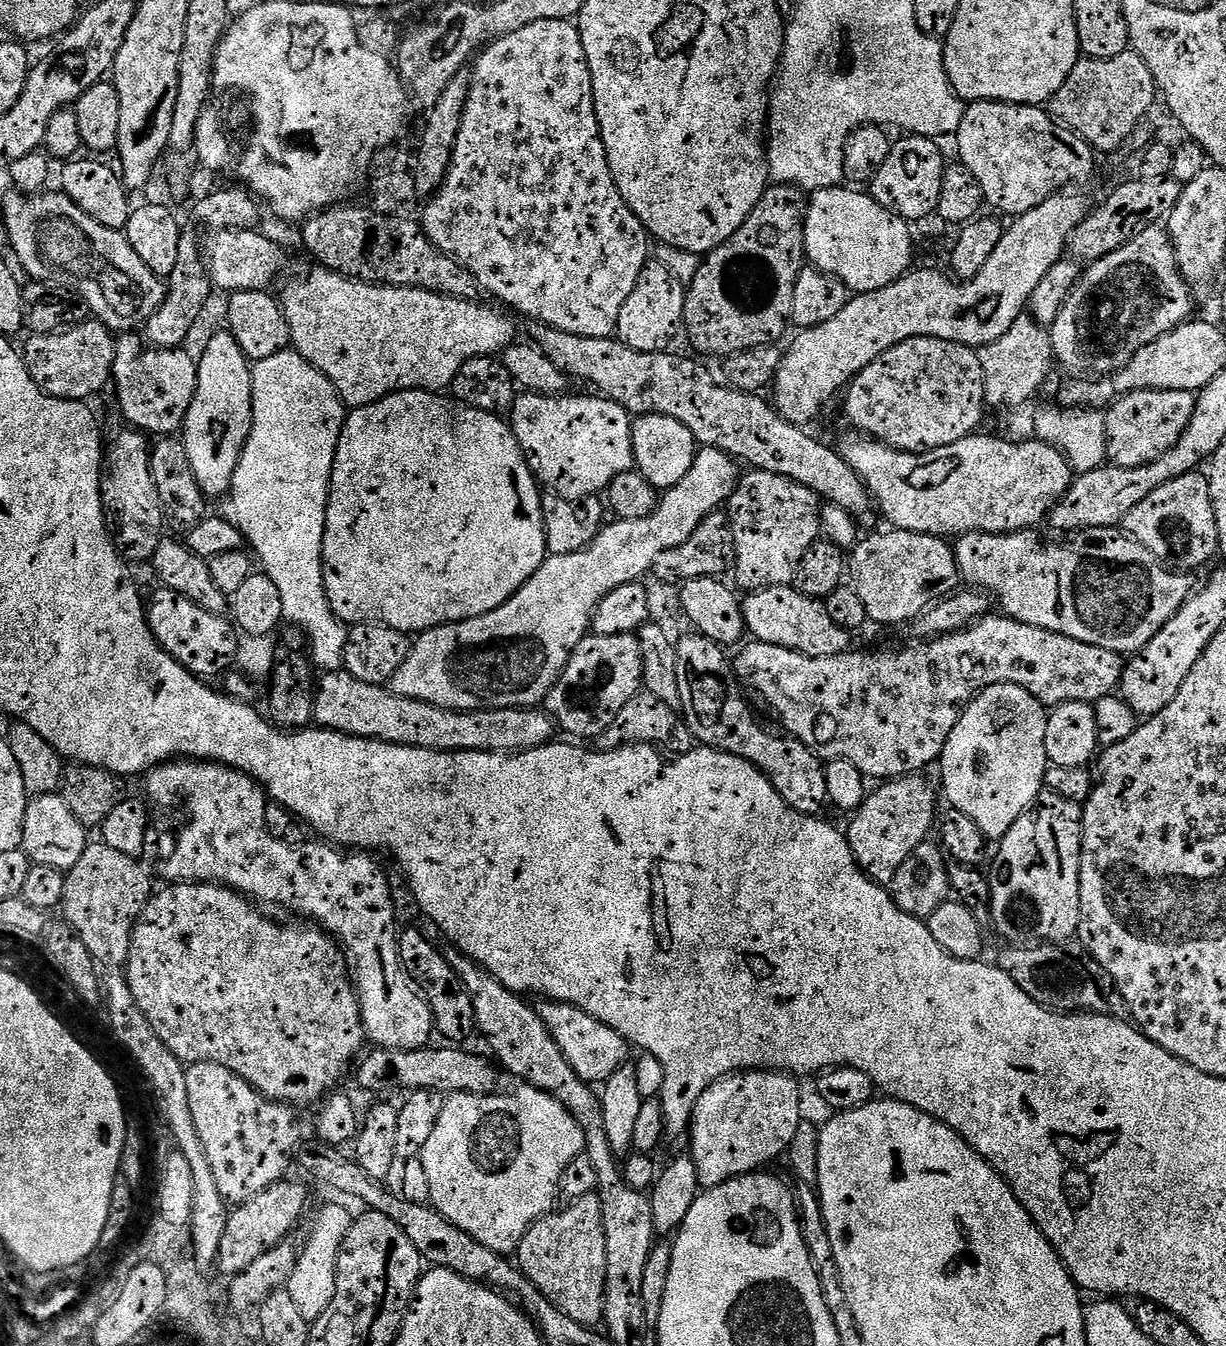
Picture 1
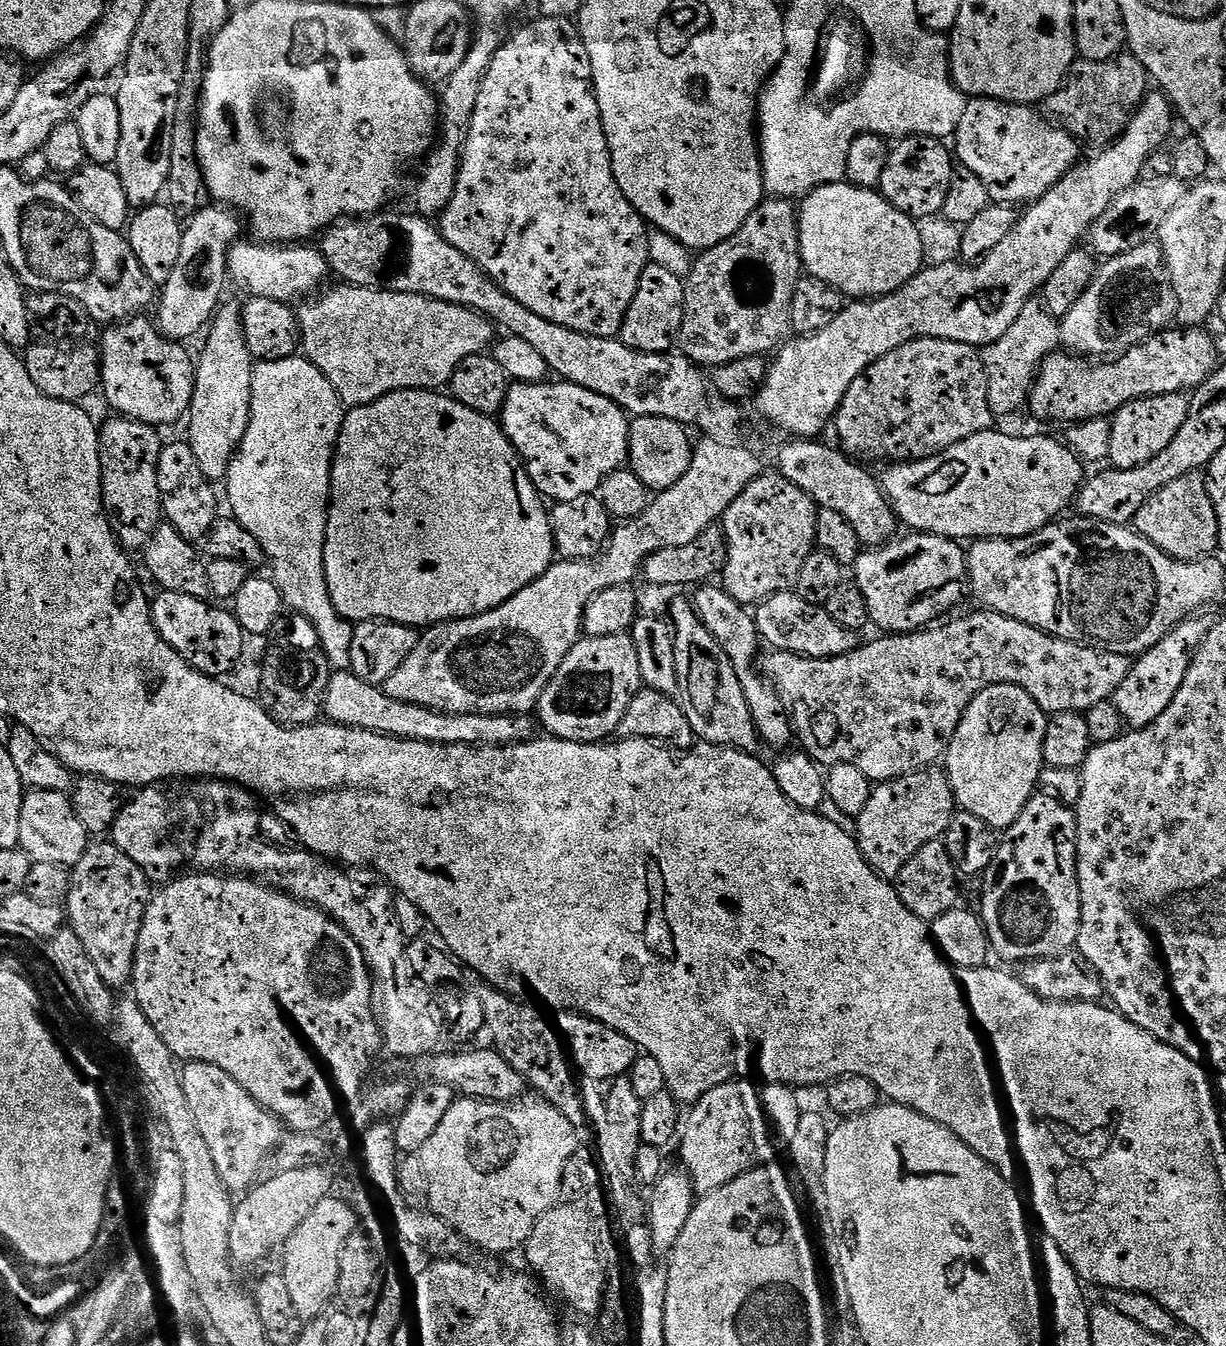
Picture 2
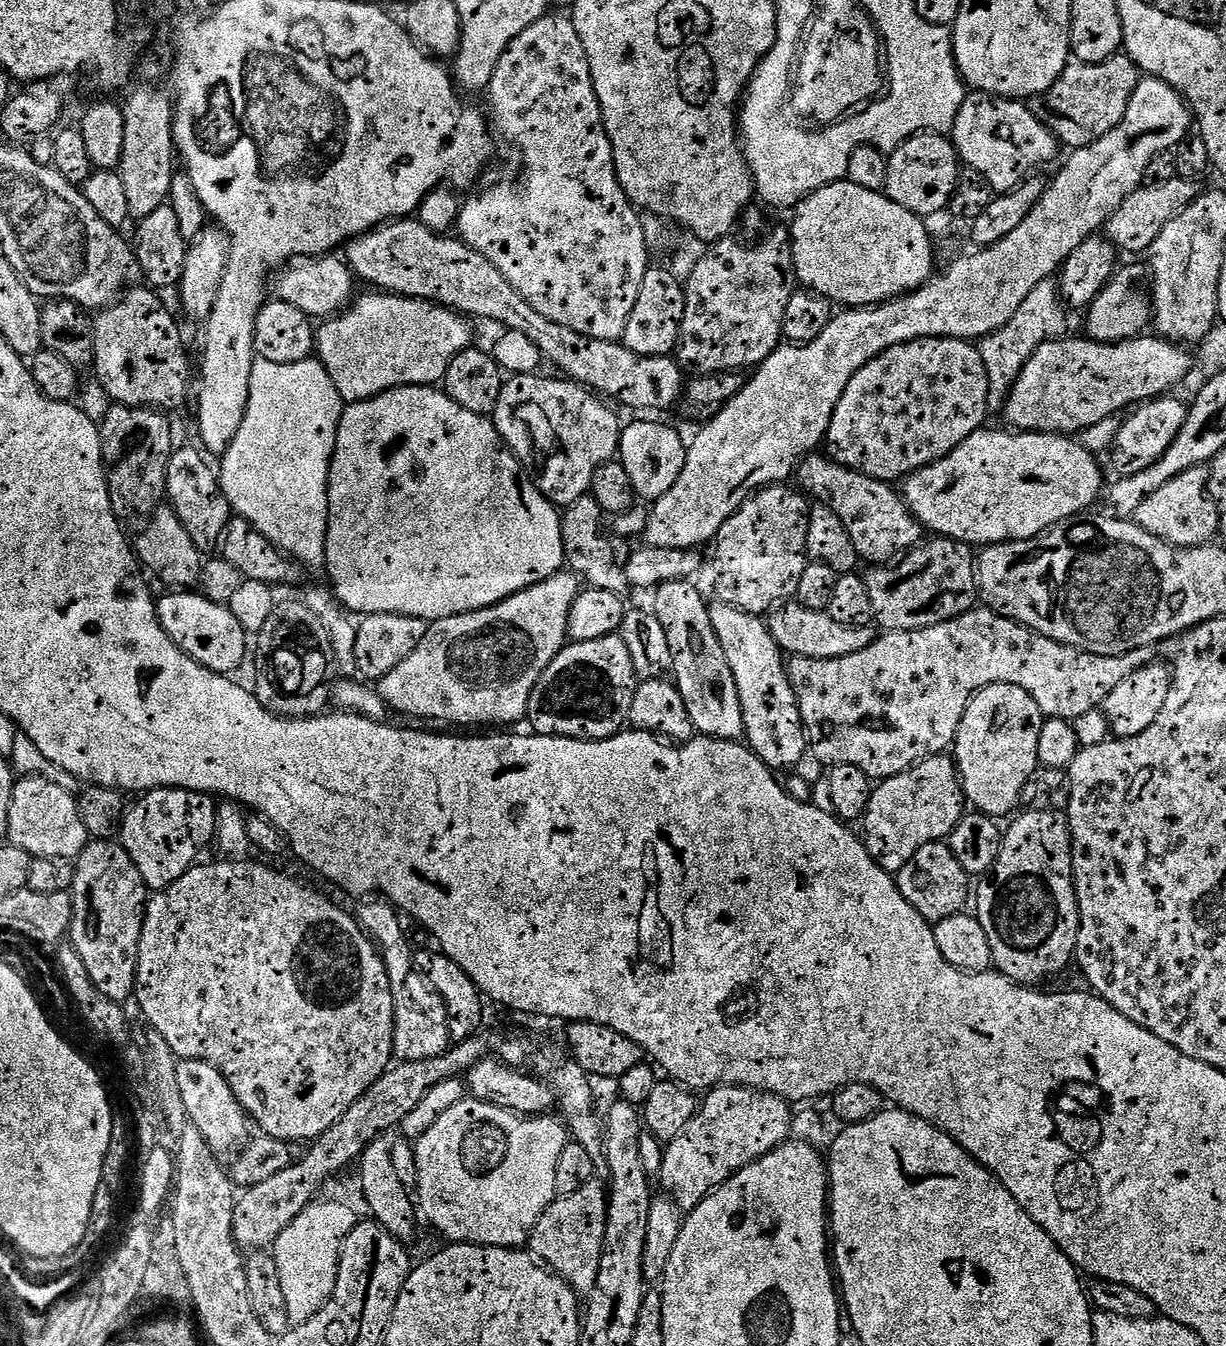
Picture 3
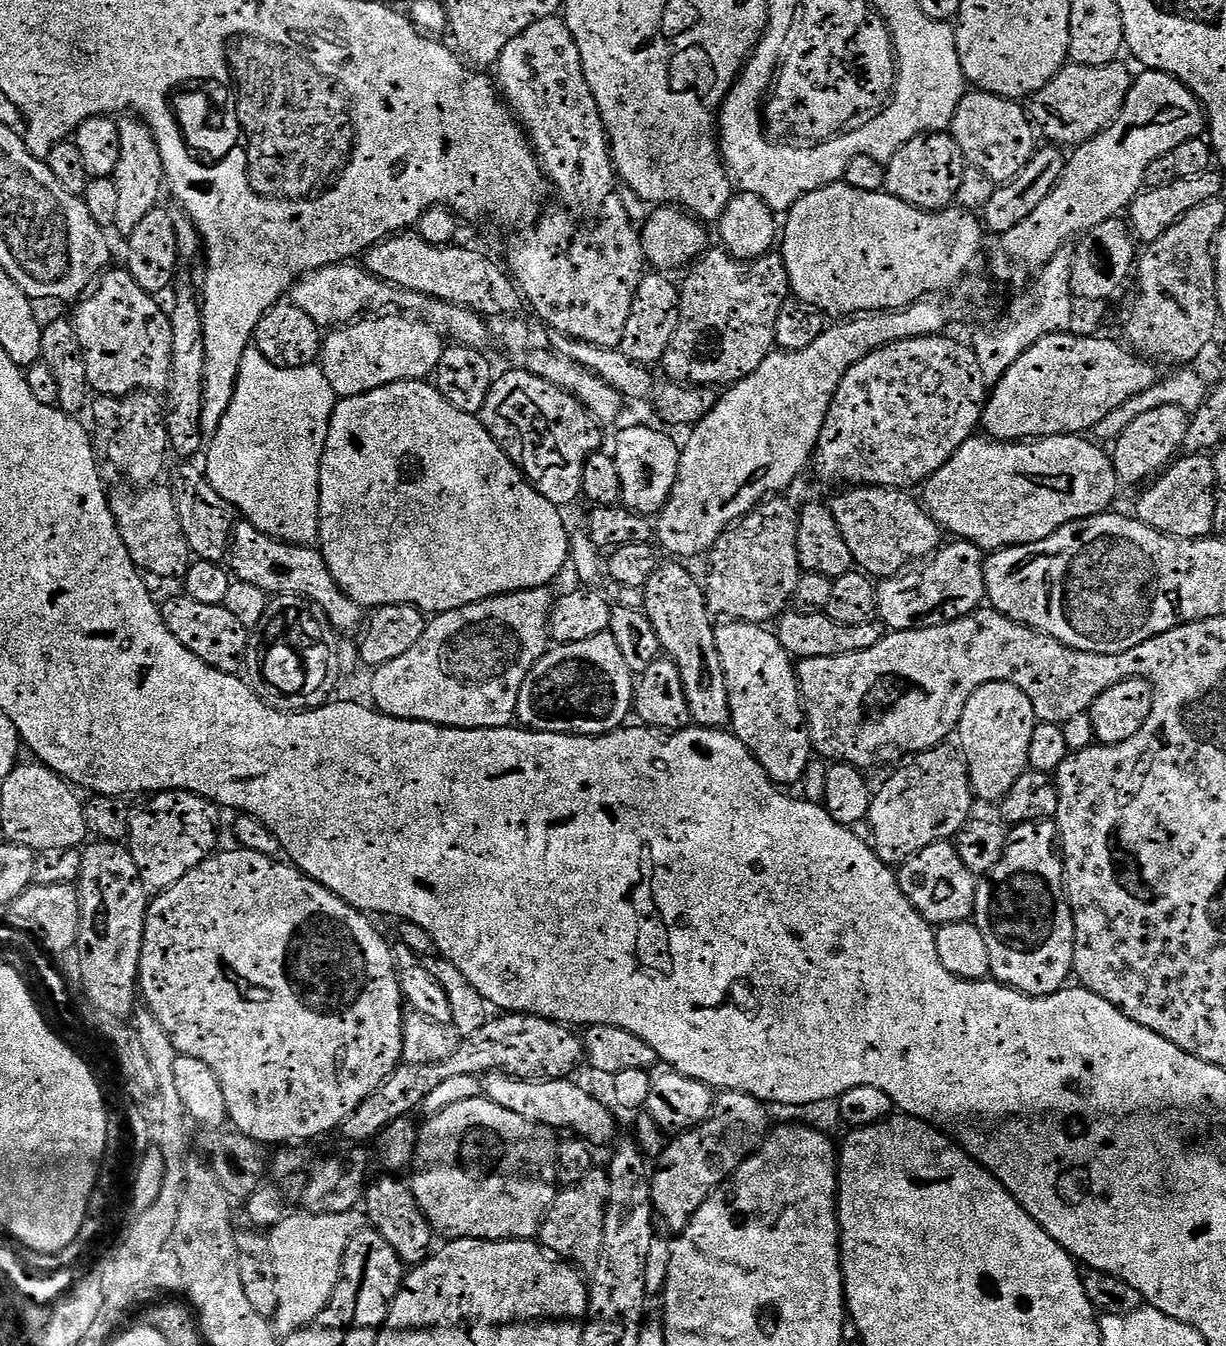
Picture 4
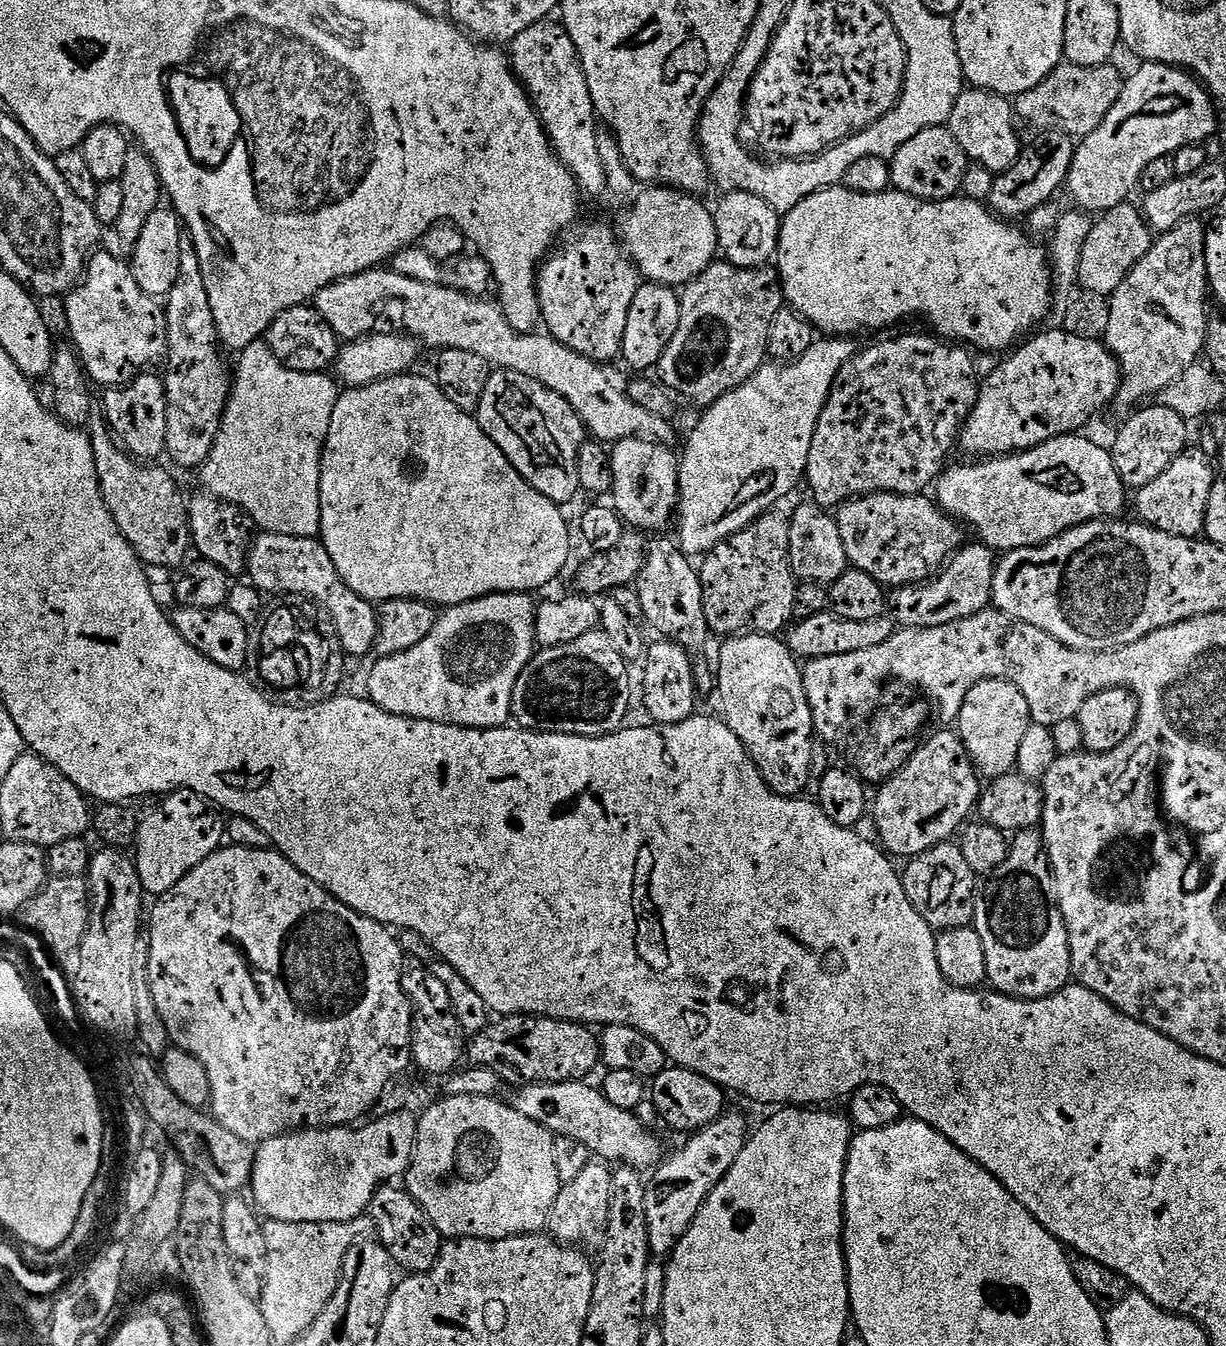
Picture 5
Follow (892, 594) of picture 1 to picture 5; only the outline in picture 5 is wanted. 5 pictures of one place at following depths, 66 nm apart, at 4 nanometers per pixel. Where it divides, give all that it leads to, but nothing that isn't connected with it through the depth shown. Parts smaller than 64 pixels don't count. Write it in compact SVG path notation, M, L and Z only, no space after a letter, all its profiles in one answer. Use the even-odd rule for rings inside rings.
M965 546L944 565L942 571L922 584L906 584L890 596L890 612L900 628L933 628L970 618L992 604L994 556L987 547L975 552Z

